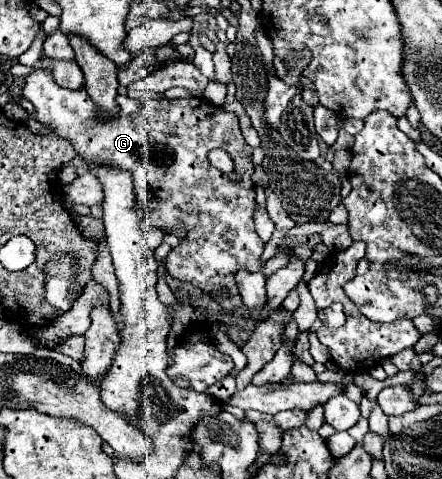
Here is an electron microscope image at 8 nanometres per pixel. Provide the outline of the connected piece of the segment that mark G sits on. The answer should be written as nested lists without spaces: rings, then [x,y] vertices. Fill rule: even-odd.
[[[49,70],[31,72],[23,96],[35,106],[35,118],[71,142],[89,168],[113,166],[131,172],[137,206],[145,214],[145,226],[155,226],[165,234],[179,228],[185,230],[187,236],[165,256],[165,268],[175,280],[189,282],[221,300],[223,286],[231,296],[237,294],[235,274],[239,270],[261,270],[259,256],[265,244],[259,240],[253,224],[251,146],[243,140],[233,112],[213,106],[205,98],[133,100],[119,96],[119,114],[115,118],[99,118],[97,106],[85,90],[59,88]],[[213,148],[221,148],[233,158],[237,174],[243,178],[241,182],[231,182],[209,164],[207,154]]]

